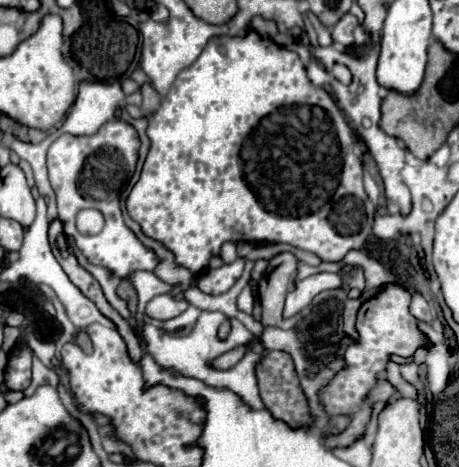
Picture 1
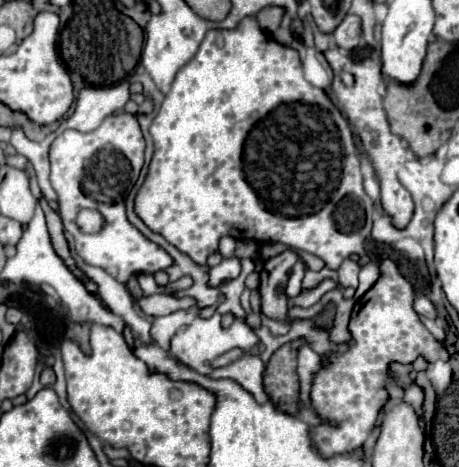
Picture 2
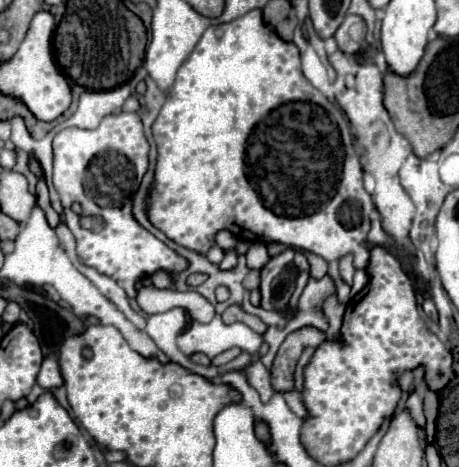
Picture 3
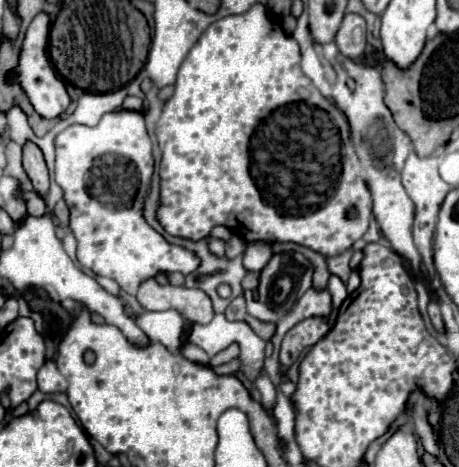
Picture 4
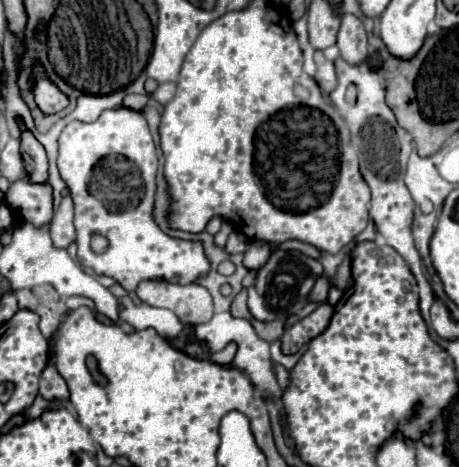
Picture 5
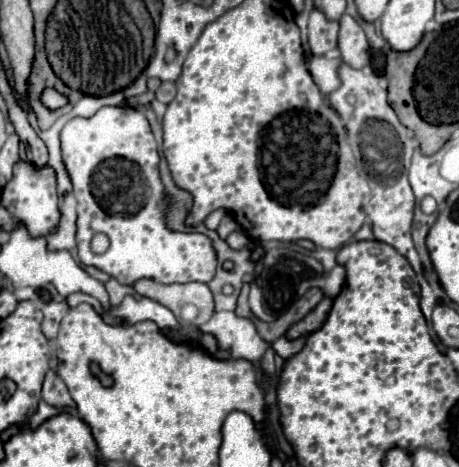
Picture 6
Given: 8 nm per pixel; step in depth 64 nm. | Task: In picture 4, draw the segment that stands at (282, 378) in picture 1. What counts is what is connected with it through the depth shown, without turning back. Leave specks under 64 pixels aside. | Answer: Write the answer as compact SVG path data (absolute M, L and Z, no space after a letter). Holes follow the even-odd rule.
M322 316L306 318L306 320L298 322L292 330L288 330L288 334L286 334L286 338L282 340L282 346L280 346L282 372L286 372L286 368L298 358L298 354L306 346L314 346L320 338L324 338L328 330L330 330L330 324Z

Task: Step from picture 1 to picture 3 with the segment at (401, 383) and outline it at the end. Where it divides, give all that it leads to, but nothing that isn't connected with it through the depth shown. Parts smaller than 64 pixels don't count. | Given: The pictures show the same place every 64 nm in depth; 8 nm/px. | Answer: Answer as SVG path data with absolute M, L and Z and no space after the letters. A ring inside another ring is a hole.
M413 391L410 393L406 401L406 407L409 409L416 425L424 428L426 425L426 418L423 412L422 400L418 396L417 392Z

